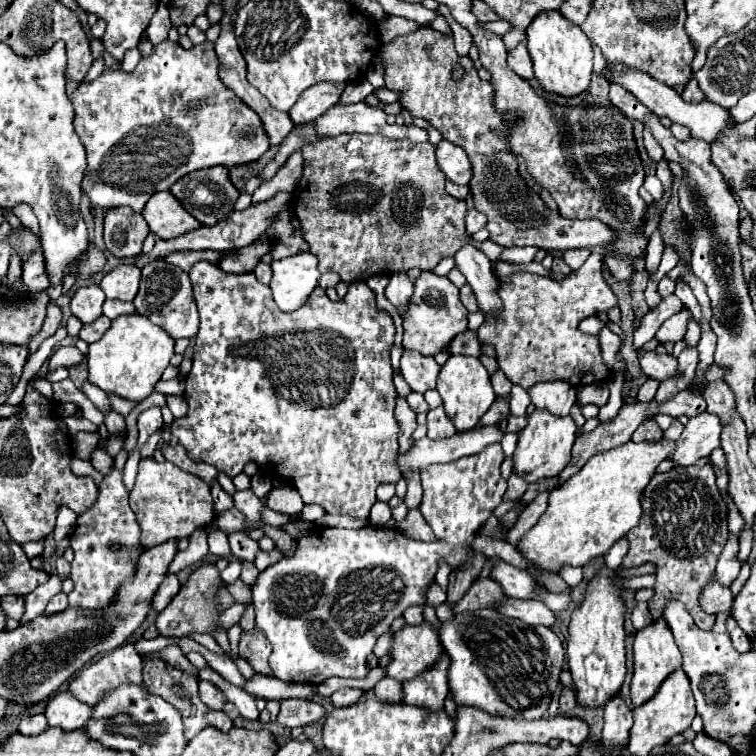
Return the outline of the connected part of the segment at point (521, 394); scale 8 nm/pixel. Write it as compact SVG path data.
M515 386L511 394L513 394L513 398L511 398L511 402L509 402L511 414L513 414L513 416L525 416L525 414L527 414L527 406L531 404L529 394L527 394L525 388L521 388L521 386Z

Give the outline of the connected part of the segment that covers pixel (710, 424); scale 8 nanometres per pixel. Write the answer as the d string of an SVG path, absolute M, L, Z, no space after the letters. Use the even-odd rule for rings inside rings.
M699 412L689 418L681 438L675 442L677 448L671 454L677 466L691 466L701 458L707 458L715 448L719 448L721 438L721 418L713 412Z

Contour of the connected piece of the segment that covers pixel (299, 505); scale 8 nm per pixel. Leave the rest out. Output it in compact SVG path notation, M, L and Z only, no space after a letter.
M283 486L283 488L273 488L267 494L265 506L281 514L297 514L303 510L303 500L293 486Z

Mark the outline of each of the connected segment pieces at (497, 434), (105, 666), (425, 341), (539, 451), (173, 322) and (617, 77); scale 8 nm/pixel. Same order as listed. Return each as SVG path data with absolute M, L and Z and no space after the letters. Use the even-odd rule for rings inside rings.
M483 426L471 432L457 432L445 440L429 440L423 438L415 442L407 452L399 452L395 458L401 474L423 470L431 464L447 464L459 460L463 456L481 452L487 444L501 442L503 432L497 426Z
M123 644L83 668L69 684L69 692L87 704L95 704L121 684L143 684L143 658L133 644Z
M421 272L421 276L415 280L415 294L407 310L407 320L403 320L403 328L403 348L423 352L425 356L445 350L459 332L467 330L467 308L459 300L459 288L455 288L447 276Z
M533 410L527 414L527 426L519 432L517 450L513 454L513 472L523 476L527 482L535 482L539 478L551 478L559 474L567 460L571 460L571 448L577 438L577 424L573 418L551 414L549 410Z
M163 258L153 260L143 266L141 286L139 286L139 292L133 300L133 304L139 314L145 314L151 322L165 328L165 332L169 332L175 340L177 338L191 338L197 334L199 316L197 316L197 304L193 298L189 274L185 274L181 268L165 262Z
M607 64L609 68L609 74L607 78L611 82L617 82L621 84L623 88L627 88L639 102L643 102L651 112L655 112L659 118L671 118L671 122L675 124L683 124L691 130L691 136L693 138L701 138L701 140L707 140L707 142L713 142L721 132L725 132L727 128L735 126L733 124L733 118L729 114L729 110L725 108L719 108L717 104L713 102L707 102L707 100L701 100L697 104L689 104L685 102L673 88L669 88L667 84L659 82L659 80L653 80L651 76L639 72L639 70L633 70L633 68L627 68L623 64Z

